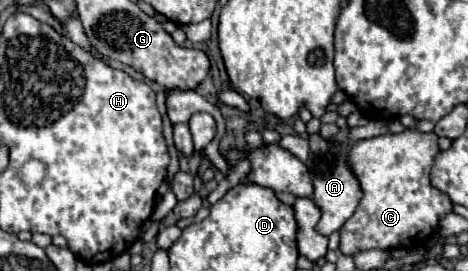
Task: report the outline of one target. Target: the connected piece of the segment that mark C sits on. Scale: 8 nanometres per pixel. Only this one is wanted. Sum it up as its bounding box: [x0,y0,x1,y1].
[340,129,452,255]

